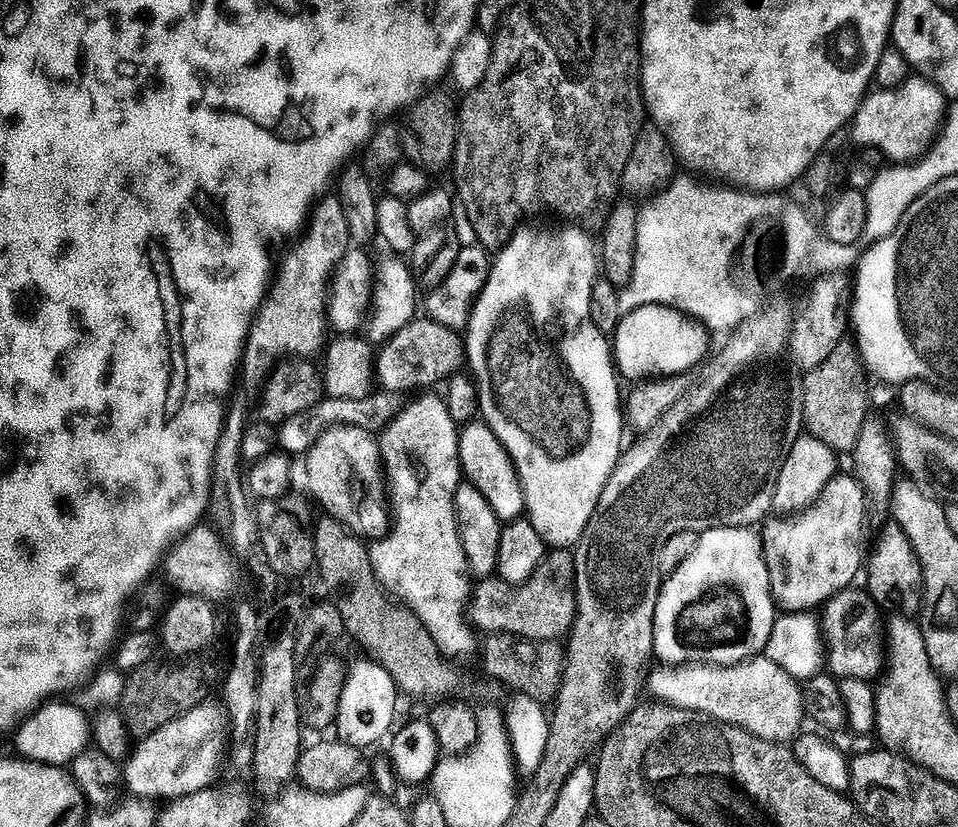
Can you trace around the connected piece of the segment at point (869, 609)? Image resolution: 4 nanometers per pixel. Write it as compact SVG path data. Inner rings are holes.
M851 586L849 588L842 589L841 592L832 596L822 608L822 613L824 613L824 616L822 615L822 635L826 645L826 668L827 671L830 670L834 675L838 676L837 678L839 678L841 681L846 679L864 679L866 681L871 681L873 679L872 676L877 675L876 677L879 677L886 666L886 632L882 627L882 616L880 620L880 608L878 605L876 605L879 604L877 597L873 596L871 591L864 589L863 592L863 590L858 587L859 586Z

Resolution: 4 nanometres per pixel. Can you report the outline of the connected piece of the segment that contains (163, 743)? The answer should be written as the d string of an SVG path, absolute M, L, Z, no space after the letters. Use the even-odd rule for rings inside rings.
M195 707L196 714L184 713L188 720L181 716L172 723L142 740L123 769L123 781L133 797L143 800L166 798L175 800L186 798L209 789L214 783L218 766L222 762L220 753L220 732L216 734L214 720L204 720L200 707ZM182 726L182 728L180 728ZM186 732L186 734L184 734ZM212 742L212 744L206 744Z

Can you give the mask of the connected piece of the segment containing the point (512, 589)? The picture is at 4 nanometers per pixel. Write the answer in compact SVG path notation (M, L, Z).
M572 552L547 553L540 567L532 573L532 577L519 583L512 583L503 578L484 578L475 585L470 601L470 624L473 629L481 628L484 634L505 632L522 636L530 640L559 641L556 632L564 637L572 631L577 618L578 597L576 598L576 556Z

